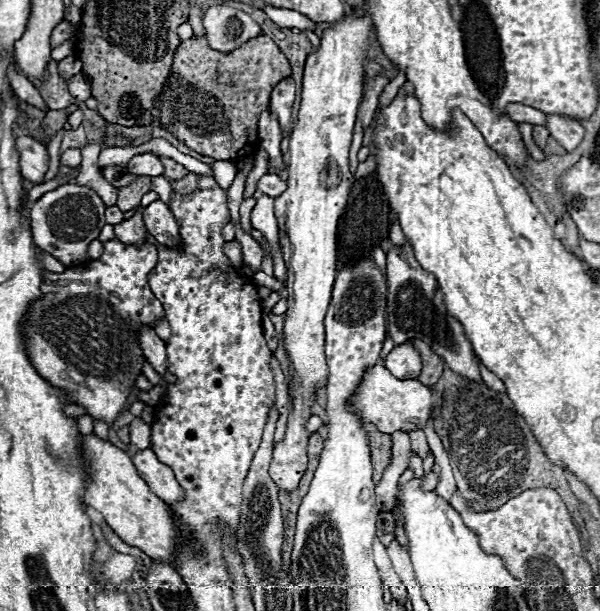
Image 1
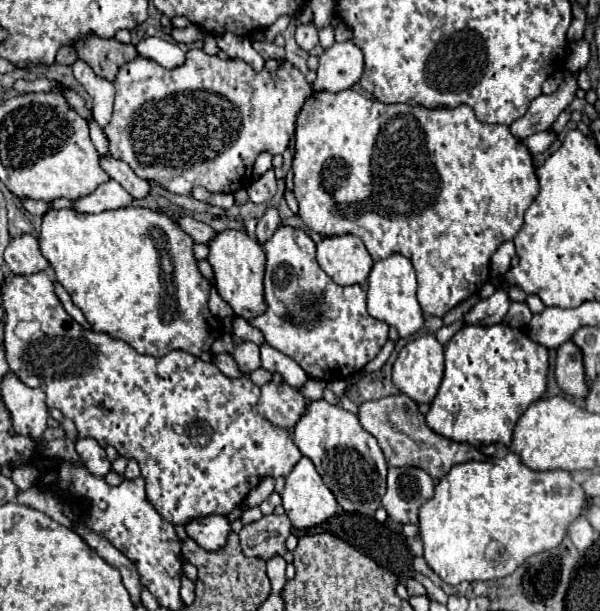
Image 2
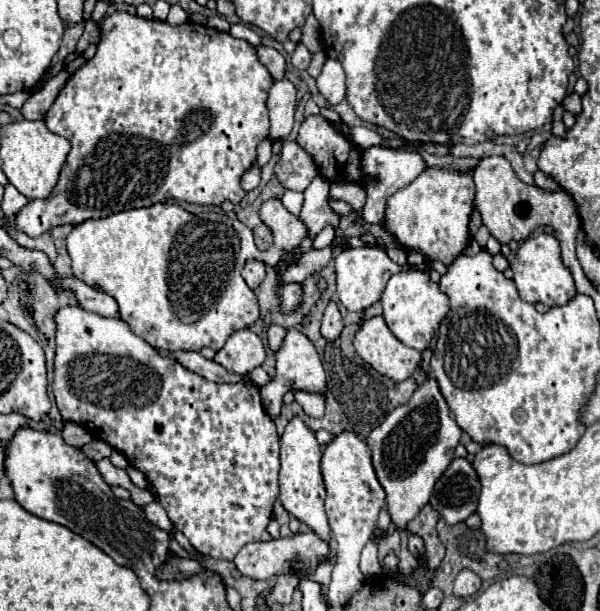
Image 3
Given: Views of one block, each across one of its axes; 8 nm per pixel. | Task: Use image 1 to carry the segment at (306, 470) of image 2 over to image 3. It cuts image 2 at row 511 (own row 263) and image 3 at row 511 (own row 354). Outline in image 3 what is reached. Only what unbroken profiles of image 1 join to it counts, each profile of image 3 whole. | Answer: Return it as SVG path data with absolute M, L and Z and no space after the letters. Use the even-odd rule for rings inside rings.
M294 416L288 424L284 434L280 436L280 502L282 506L296 516L300 522L304 522L306 526L314 528L324 540L330 542L330 528L328 528L328 518L324 512L324 498L326 498L326 490L324 490L324 482L322 482L322 474L320 474L320 444L316 440L316 434L302 422L302 418Z

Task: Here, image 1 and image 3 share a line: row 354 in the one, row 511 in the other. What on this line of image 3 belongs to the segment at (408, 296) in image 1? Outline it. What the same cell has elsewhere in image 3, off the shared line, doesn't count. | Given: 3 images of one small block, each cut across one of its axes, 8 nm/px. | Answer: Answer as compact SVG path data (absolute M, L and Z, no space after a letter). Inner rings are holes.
M454 458L446 472L438 478L430 504L436 506L448 524L464 522L476 512L480 496L480 480L470 460Z

